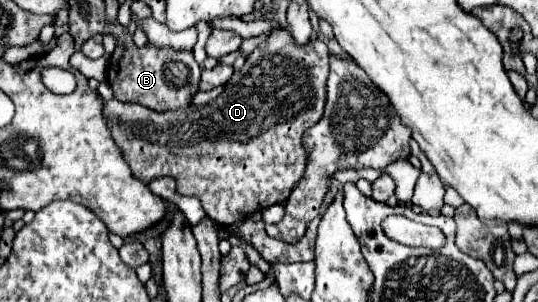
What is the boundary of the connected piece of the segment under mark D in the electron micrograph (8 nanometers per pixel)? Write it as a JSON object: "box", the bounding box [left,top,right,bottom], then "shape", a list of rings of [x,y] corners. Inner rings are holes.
{"box":[104,29,330,227],"shape":[[[278,29],[246,57],[244,67],[234,71],[224,91],[202,107],[154,111],[144,105],[112,99],[106,101],[104,113],[114,141],[124,149],[124,157],[138,179],[150,183],[152,179],[172,177],[176,181],[176,193],[198,197],[206,215],[214,223],[228,227],[260,209],[284,203],[290,189],[304,175],[306,149],[302,149],[302,135],[322,117],[328,57],[330,51],[322,39],[308,43],[308,47],[296,47],[288,29]]]}

